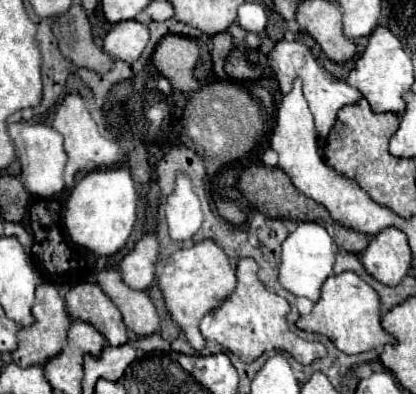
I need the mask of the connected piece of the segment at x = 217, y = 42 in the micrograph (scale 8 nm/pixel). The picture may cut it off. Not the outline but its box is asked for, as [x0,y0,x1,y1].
[211,32,235,80]

